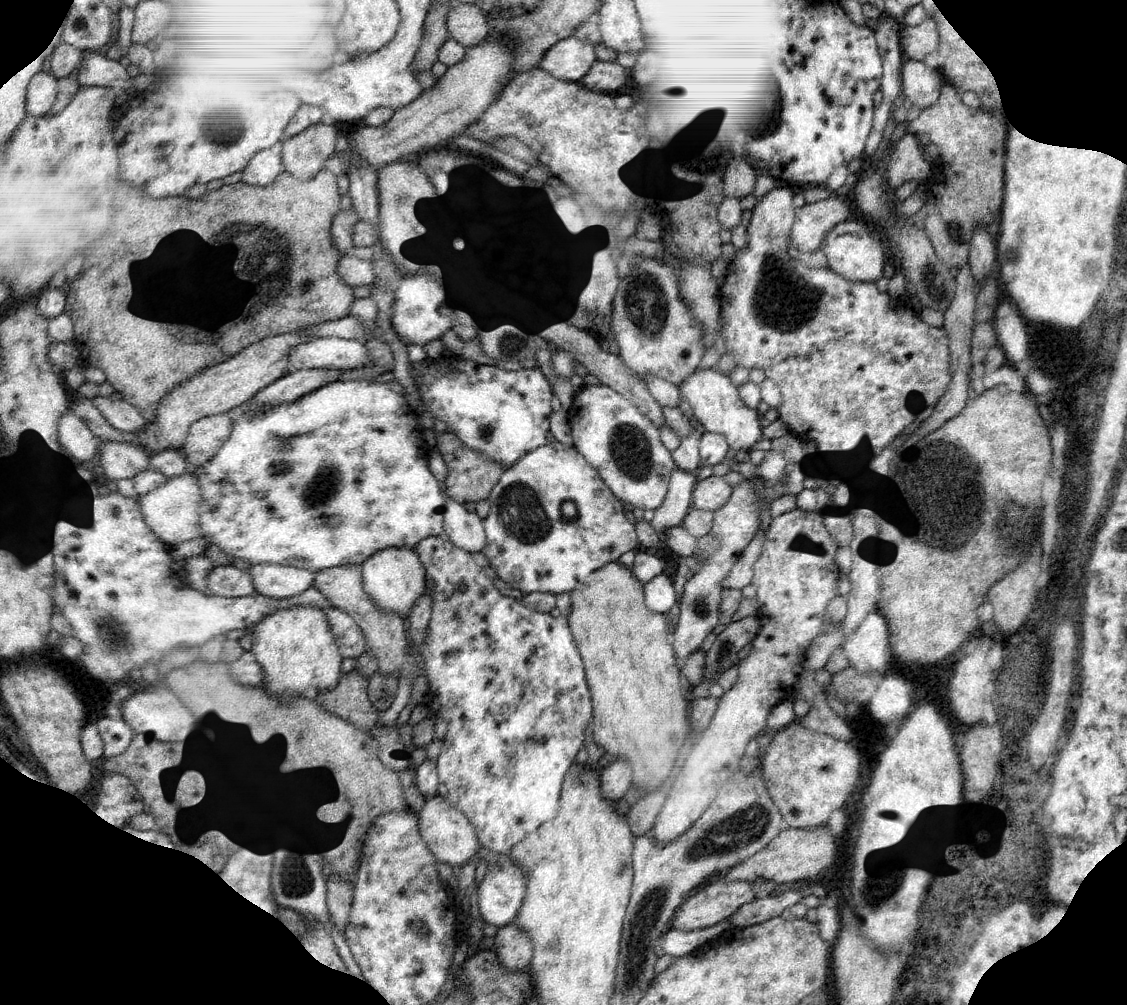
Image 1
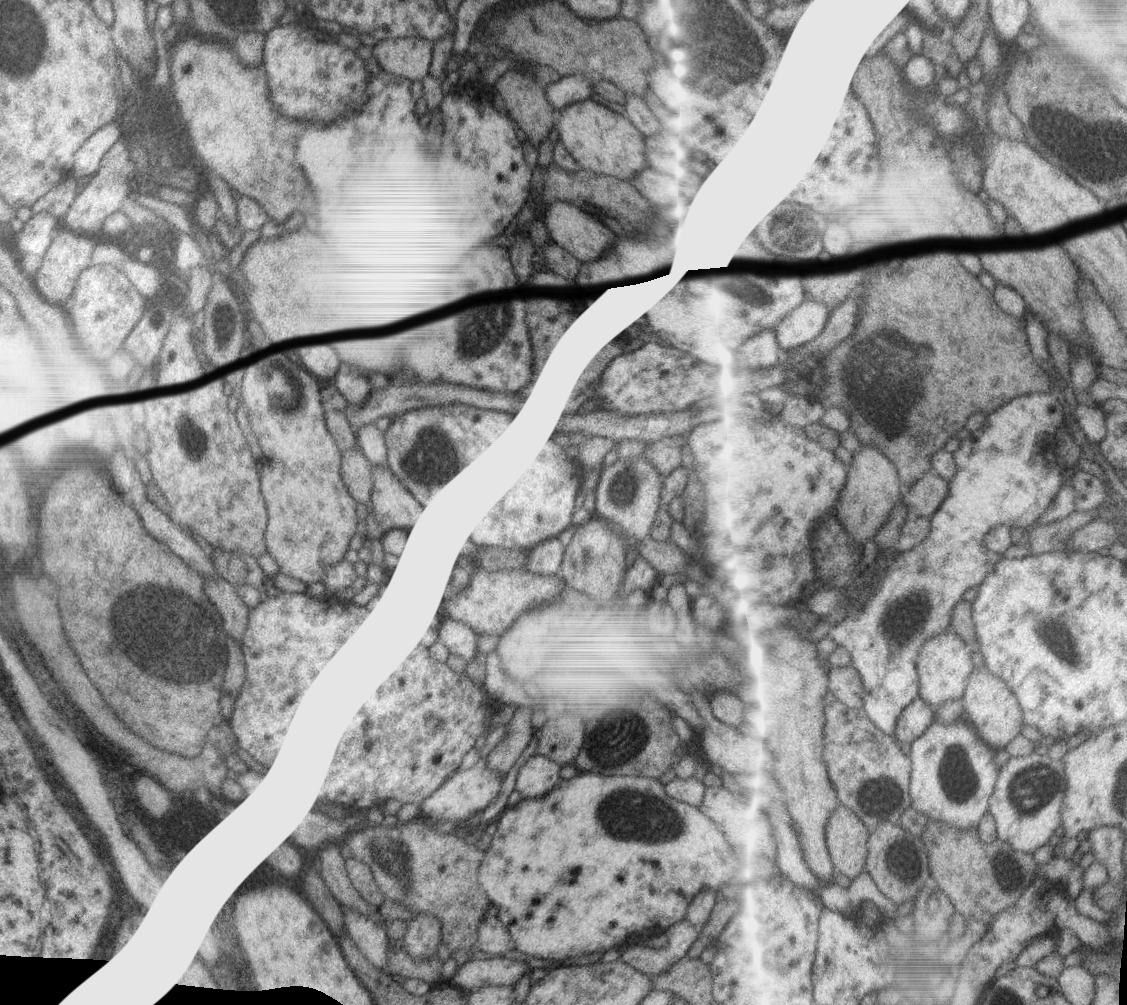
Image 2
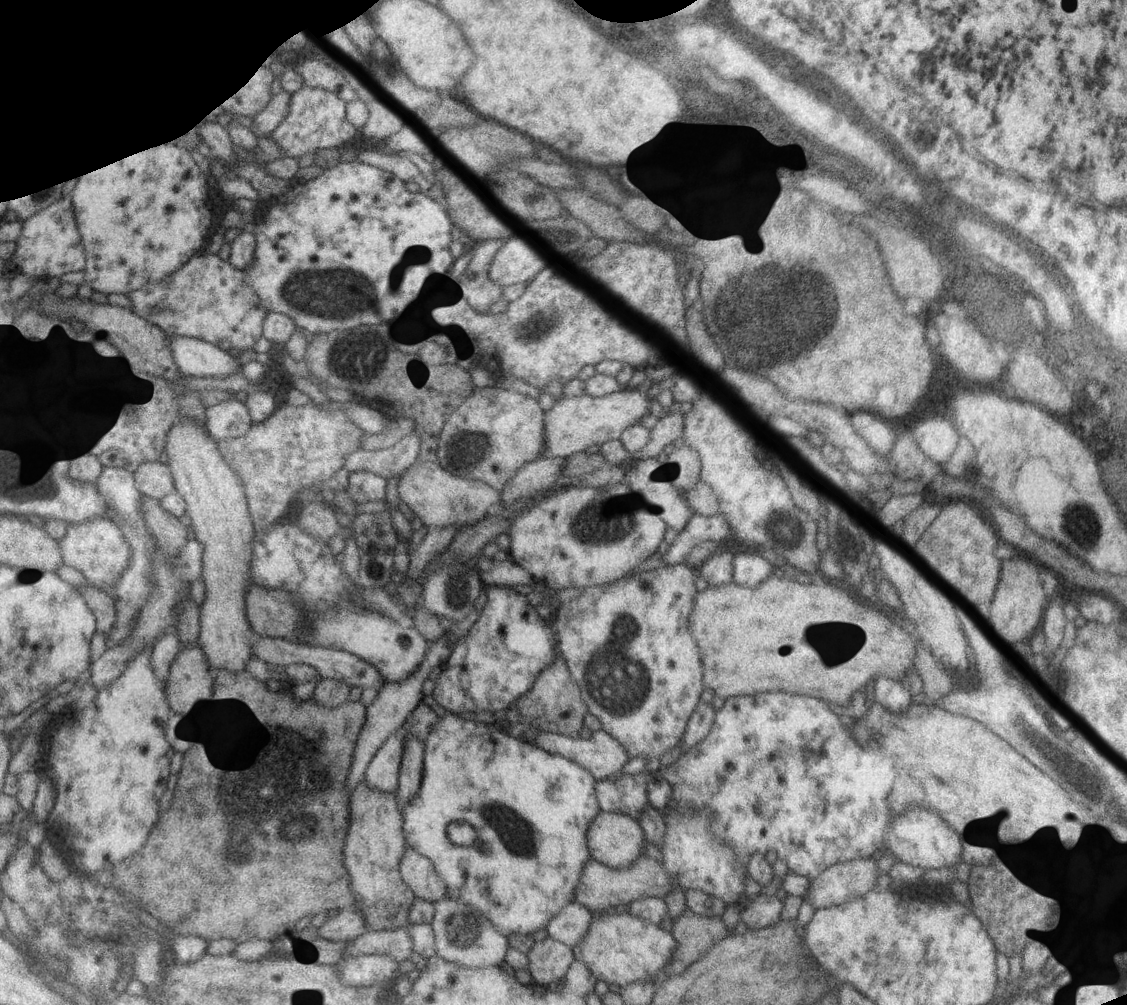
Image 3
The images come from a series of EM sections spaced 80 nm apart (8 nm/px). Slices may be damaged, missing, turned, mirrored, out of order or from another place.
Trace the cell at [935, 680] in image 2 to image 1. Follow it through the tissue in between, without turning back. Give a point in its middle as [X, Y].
[371, 17]

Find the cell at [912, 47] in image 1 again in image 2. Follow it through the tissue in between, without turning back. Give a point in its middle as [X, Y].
[496, 1002]

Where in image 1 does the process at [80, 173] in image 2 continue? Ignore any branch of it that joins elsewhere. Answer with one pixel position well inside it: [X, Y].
[674, 942]

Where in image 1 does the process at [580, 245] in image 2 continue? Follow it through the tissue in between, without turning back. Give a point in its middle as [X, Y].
[395, 578]

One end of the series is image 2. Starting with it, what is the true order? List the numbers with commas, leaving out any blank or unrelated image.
2, 3, 1

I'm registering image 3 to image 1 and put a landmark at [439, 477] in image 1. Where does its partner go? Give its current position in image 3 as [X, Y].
[551, 745]

